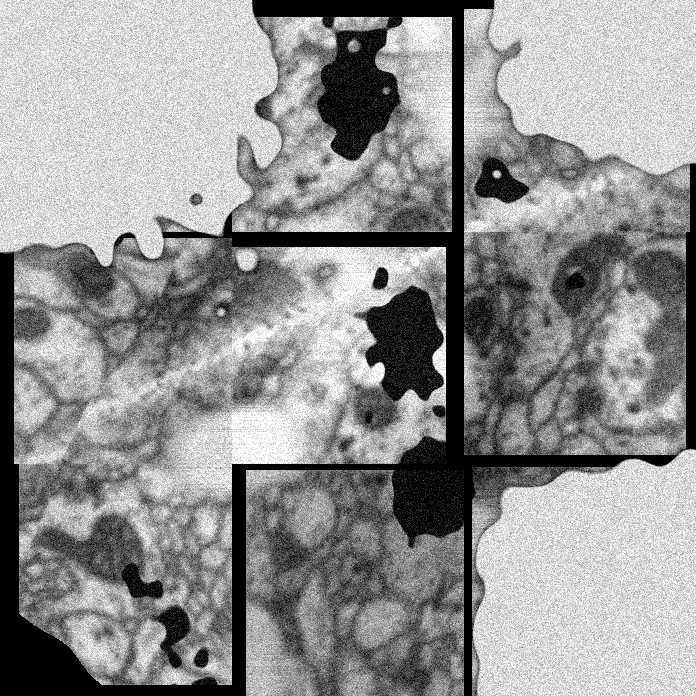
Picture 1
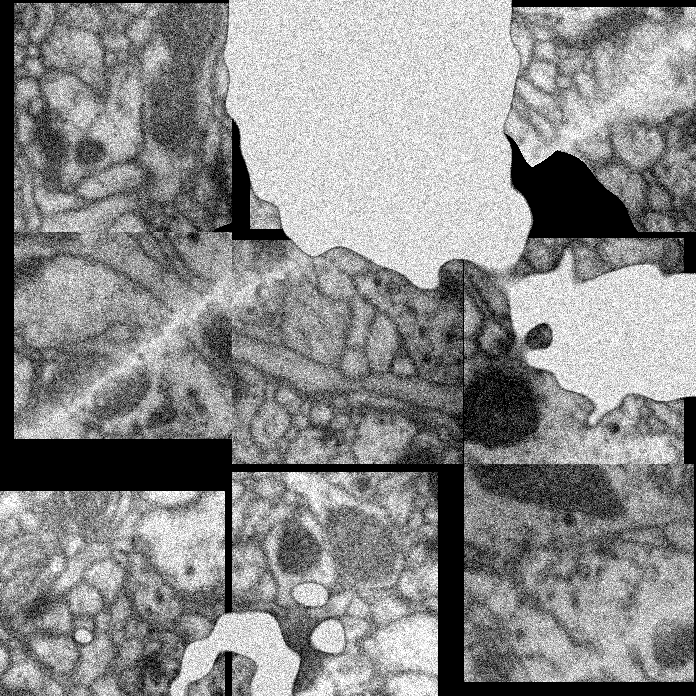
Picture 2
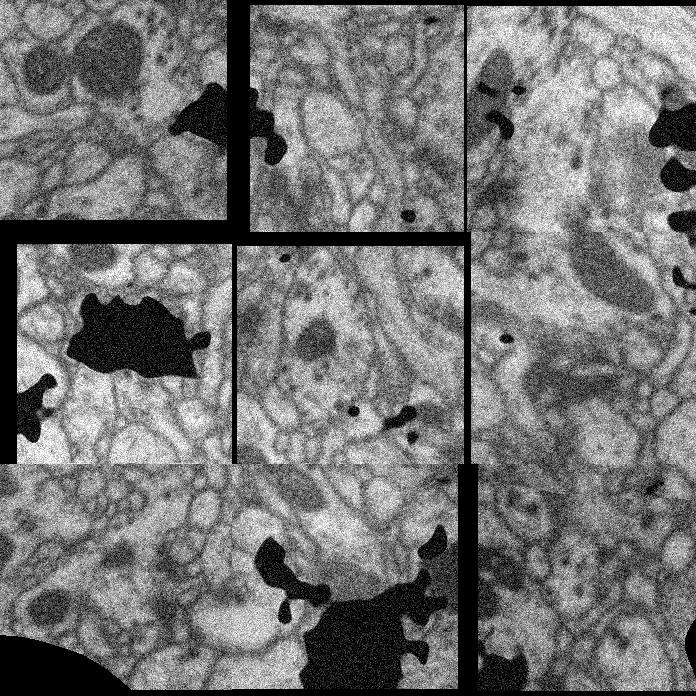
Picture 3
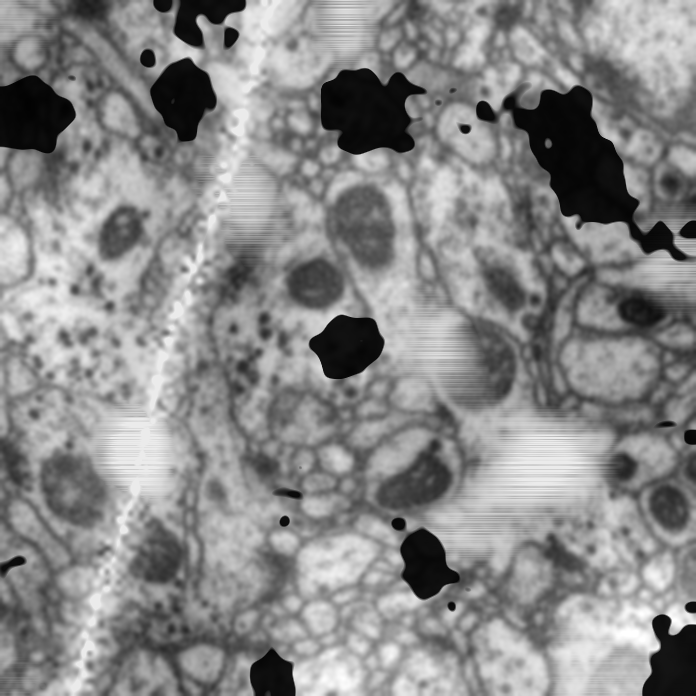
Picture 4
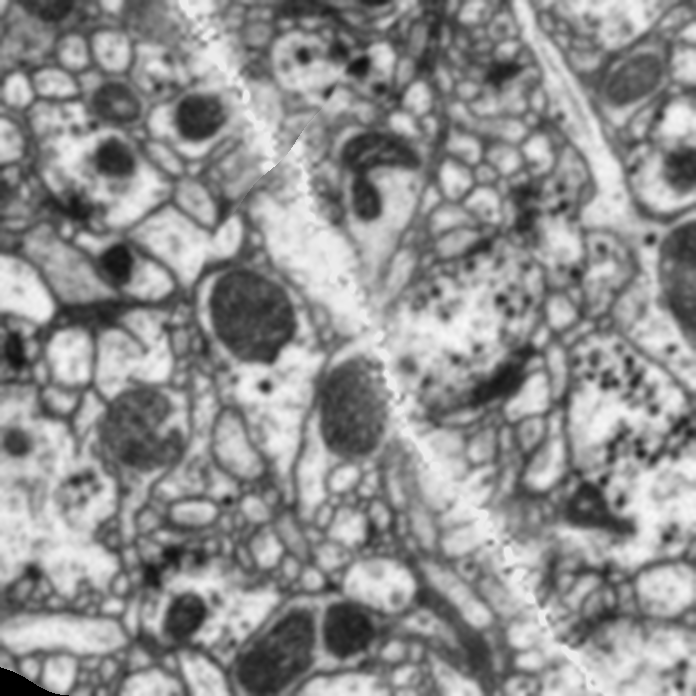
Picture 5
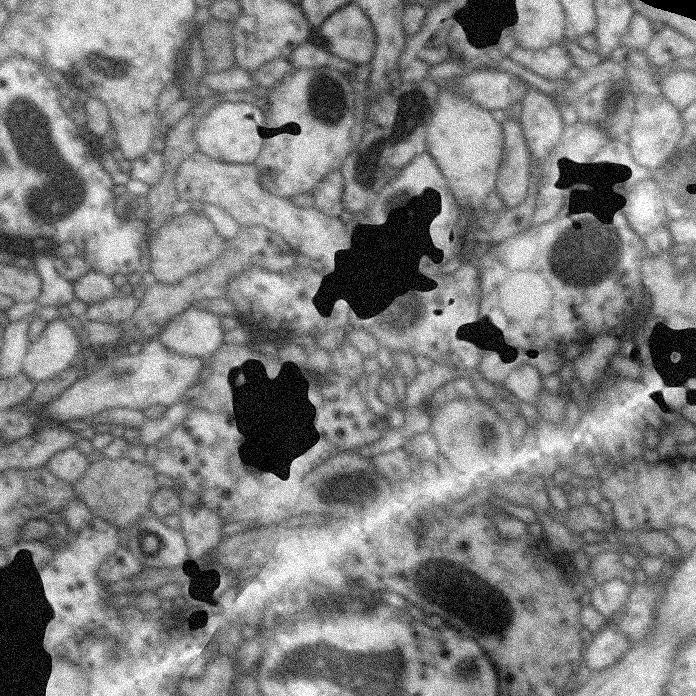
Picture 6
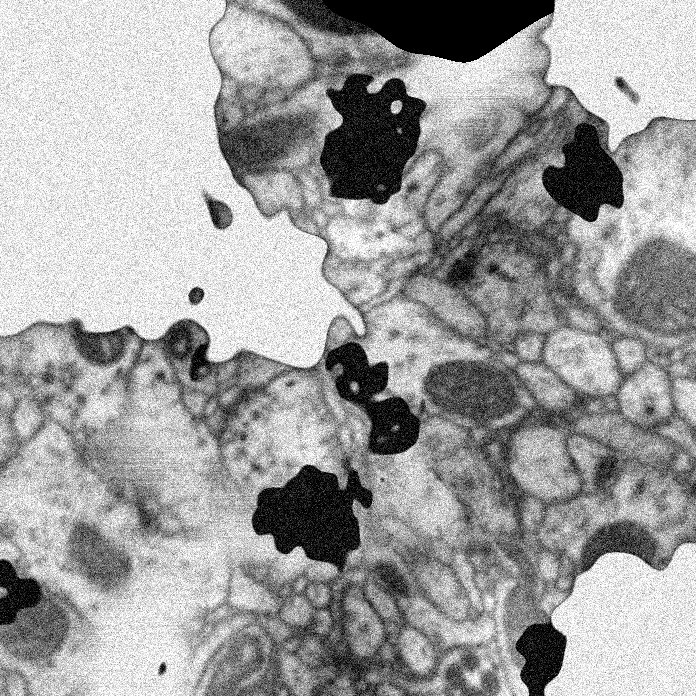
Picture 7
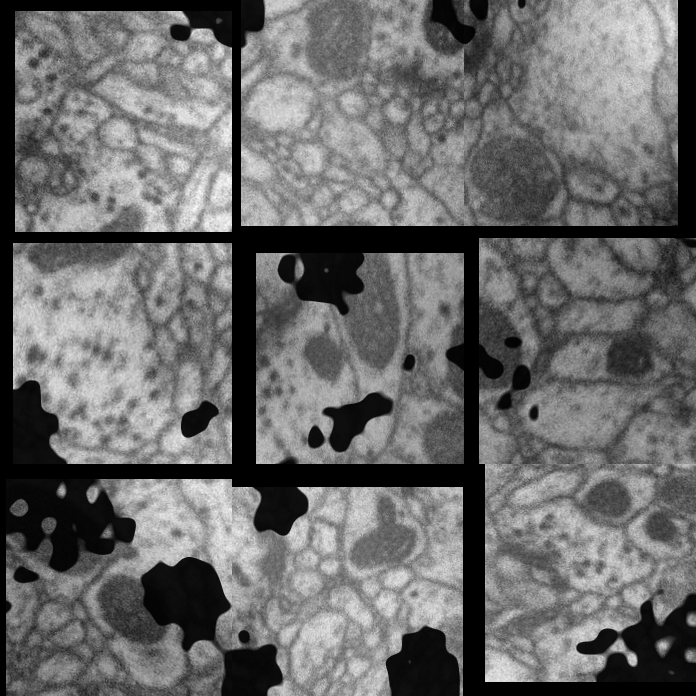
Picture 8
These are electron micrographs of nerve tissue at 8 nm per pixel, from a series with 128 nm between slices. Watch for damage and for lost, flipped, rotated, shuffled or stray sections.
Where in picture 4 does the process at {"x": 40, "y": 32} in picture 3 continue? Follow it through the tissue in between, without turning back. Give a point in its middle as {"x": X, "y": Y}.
{"x": 657, "y": 575}

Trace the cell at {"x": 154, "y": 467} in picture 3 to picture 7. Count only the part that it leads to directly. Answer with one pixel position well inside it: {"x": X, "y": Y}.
{"x": 438, "y": 294}

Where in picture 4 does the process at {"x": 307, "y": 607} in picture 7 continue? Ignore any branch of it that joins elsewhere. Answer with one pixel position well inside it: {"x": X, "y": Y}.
{"x": 320, "y": 506}

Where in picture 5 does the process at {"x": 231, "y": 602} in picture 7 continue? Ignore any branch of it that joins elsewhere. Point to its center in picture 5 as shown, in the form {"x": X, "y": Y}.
{"x": 538, "y": 157}

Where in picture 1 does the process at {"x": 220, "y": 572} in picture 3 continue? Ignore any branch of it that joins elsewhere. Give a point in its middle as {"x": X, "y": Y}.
{"x": 153, "y": 633}

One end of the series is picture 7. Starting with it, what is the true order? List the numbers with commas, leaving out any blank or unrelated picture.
7, 2, 5, 8, 4, 1, 6, 3

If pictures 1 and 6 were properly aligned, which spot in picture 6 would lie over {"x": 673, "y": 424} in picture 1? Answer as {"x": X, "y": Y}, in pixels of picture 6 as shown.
{"x": 299, "y": 689}

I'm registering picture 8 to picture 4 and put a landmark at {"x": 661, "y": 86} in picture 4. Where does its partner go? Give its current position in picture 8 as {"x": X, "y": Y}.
{"x": 608, "y": 123}

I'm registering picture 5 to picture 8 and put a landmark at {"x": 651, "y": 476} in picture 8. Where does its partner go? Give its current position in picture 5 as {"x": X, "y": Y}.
{"x": 133, "y": 129}

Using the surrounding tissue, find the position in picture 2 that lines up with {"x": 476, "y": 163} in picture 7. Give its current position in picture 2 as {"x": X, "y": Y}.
{"x": 69, "y": 127}

